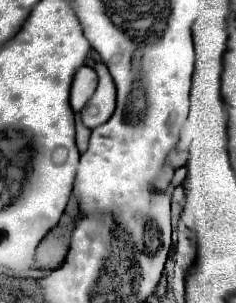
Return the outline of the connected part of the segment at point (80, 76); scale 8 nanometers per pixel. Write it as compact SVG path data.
M83 65L77 69L77 73L73 77L73 85L71 85L71 107L73 107L73 111L83 109L83 103L87 103L87 99L95 91L95 83L97 83L97 75L91 67Z

